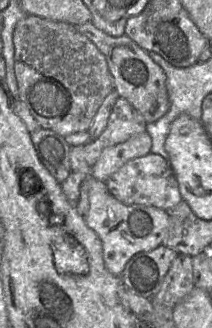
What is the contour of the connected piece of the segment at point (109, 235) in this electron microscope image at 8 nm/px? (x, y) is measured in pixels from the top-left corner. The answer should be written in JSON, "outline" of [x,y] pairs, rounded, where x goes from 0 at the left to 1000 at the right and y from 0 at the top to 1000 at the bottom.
{"outline":[[[335,448],[330,503],[335,524],[415,537],[420,640],[401,674],[481,735],[491,802],[524,835],[566,841],[632,777],[722,762],[774,741],[802,680],[792,643],[703,625],[594,625],[552,610],[519,588],[500,555],[434,537],[434,509],[410,500],[373,448]]]}

